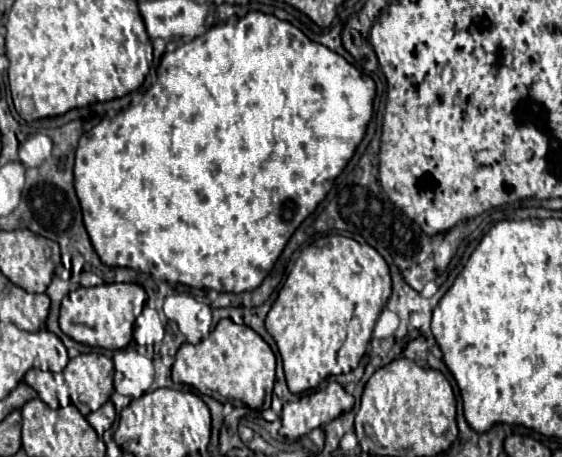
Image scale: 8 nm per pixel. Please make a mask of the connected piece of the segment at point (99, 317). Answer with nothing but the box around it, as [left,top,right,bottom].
[60,283,147,349]

